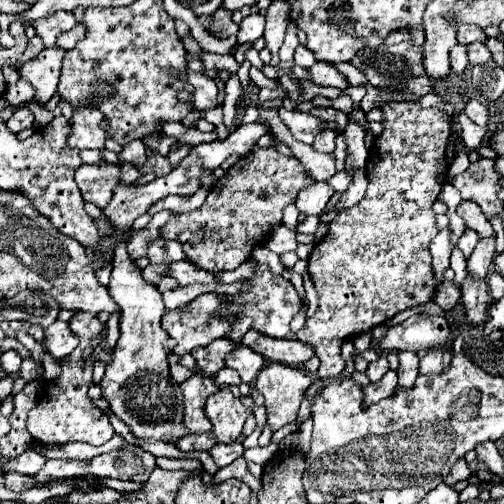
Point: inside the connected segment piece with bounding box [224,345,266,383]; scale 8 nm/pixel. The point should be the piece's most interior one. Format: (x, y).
(247, 362)

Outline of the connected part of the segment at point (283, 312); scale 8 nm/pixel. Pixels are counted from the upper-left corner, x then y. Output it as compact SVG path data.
M258 265L256 273L250 277L250 287L230 299L236 301L236 307L232 307L232 319L236 321L232 321L232 333L228 335L228 339L232 339L234 343L240 343L248 329L256 329L276 339L290 337L290 321L302 309L302 301L294 285L282 275L272 275L266 265Z

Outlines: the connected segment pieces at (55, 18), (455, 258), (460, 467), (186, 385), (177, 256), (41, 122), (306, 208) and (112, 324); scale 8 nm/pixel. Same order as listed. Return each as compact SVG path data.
M58 11L54 13L52 17L48 19L38 19L34 21L34 27L36 27L36 33L42 37L44 45L46 47L54 47L56 45L56 39L64 33L64 31L70 31L78 25L78 21L74 19L72 13L66 13L66 11Z
M454 243L454 251L452 251L452 257L450 257L450 267L454 269L454 273L456 273L456 277L454 277L454 283L460 287L462 283L464 283L464 279L466 279L466 259L464 259L464 255L462 255L462 251L456 247L456 243Z
M458 459L458 461L454 463L454 467L452 467L450 475L444 479L444 483L446 483L446 485L454 485L456 481L468 479L470 475L472 475L472 473L470 473L470 469L468 469L468 463L466 463L464 459Z
M192 375L180 387L184 391L184 423L188 433L210 431L210 423L204 417L204 403L212 393L218 391L214 381L210 377Z
M156 239L150 247L148 247L148 259L150 263L172 263L172 261L182 261L186 259L180 243L176 241L168 241L168 239Z
M28 101L26 107L34 113L34 129L46 127L48 121L52 121L52 117L54 117L46 107L36 107L36 103L32 103L32 101Z
M314 183L310 187L304 187L296 197L296 207L304 215L320 215L332 197L334 189L328 183Z
M113 313L108 319L107 341L110 349L114 349L119 338L119 315Z

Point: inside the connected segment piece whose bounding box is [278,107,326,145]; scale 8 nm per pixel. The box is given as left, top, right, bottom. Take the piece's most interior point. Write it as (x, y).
(304, 127)

